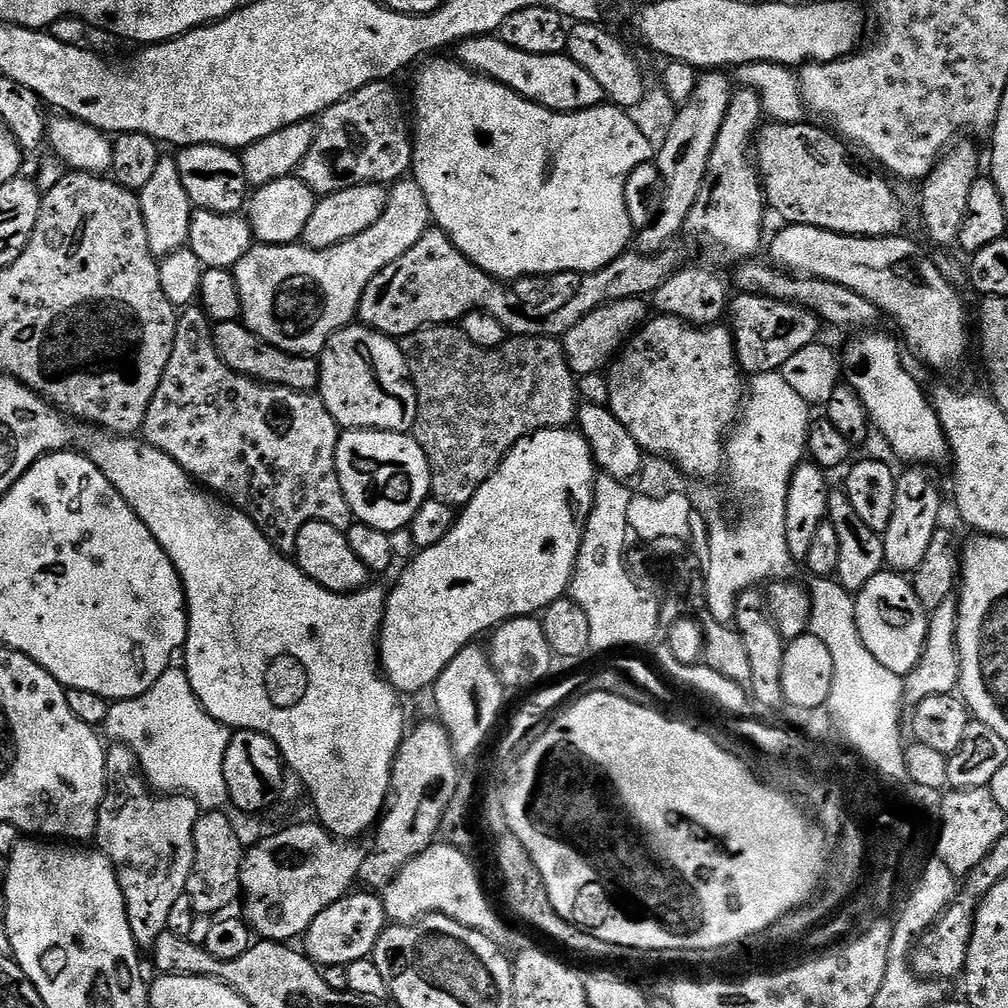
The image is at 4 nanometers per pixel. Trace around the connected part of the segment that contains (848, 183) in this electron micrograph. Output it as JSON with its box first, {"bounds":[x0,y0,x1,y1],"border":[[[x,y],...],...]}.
{"bounds":[758,122,905,236],"border":[[[768,122],[761,127],[758,133],[758,171],[764,186],[764,199],[767,207],[772,208],[778,215],[784,219],[785,225],[801,224],[802,226],[814,226],[815,228],[825,228],[831,232],[837,232],[843,236],[899,236],[905,231],[904,229],[904,208],[900,205],[900,200],[896,197],[896,192],[879,176],[879,171],[871,172],[868,168],[856,164],[856,160],[852,157],[853,149],[835,131],[829,130],[827,127],[821,126],[819,123],[808,124],[809,122],[801,122],[799,124],[777,124]]]}

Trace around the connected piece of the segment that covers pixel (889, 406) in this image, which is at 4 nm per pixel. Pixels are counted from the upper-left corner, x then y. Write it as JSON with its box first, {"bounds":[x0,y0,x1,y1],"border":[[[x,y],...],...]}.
{"bounds":[842,330,950,466],"border":[[[868,330],[852,340],[842,351],[842,376],[847,387],[853,388],[862,398],[868,411],[871,427],[888,439],[892,452],[912,466],[936,466],[939,460],[947,461],[950,453],[948,439],[942,430],[932,401],[920,389],[920,384],[904,369],[900,357],[901,345],[880,330]]]}

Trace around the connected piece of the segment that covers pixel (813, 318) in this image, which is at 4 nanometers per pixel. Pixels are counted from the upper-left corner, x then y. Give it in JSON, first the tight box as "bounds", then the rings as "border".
{"bounds":[730,294,822,376],"border":[[[736,294],[730,300],[730,327],[736,343],[736,362],[745,373],[760,376],[764,372],[780,372],[798,350],[817,343],[822,329],[817,313],[785,300],[771,300],[769,296]]]}

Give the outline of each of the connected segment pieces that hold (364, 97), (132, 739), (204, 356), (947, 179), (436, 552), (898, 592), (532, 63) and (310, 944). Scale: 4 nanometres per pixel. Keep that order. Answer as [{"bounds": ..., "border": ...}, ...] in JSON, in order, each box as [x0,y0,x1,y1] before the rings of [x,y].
[{"bounds":[294,82,413,198],"border":[[[388,82],[367,84],[354,95],[347,96],[342,102],[330,106],[320,113],[315,121],[316,140],[306,150],[306,158],[297,166],[294,175],[297,176],[319,198],[329,196],[338,190],[346,190],[359,184],[382,184],[391,186],[398,180],[409,175],[412,167],[413,133],[410,131],[410,120],[404,117],[406,104],[400,101],[398,93]]]},{"bounds":[102,667,230,810],"border":[[[183,667],[167,668],[144,696],[115,701],[102,728],[106,736],[108,731],[109,741],[119,742],[135,754],[149,789],[160,794],[191,796],[204,810],[225,807],[222,762],[230,732],[198,702]]]},{"bounds":[143,306,354,557],"border":[[[189,306],[177,315],[170,362],[166,362],[162,382],[158,382],[158,390],[154,390],[154,398],[146,410],[143,439],[151,448],[174,458],[174,462],[207,491],[245,512],[284,556],[291,557],[295,553],[298,530],[302,530],[306,522],[326,522],[342,533],[347,533],[354,523],[352,507],[342,490],[336,465],[341,435],[340,425],[330,410],[326,410],[319,395],[277,384],[261,384],[230,370],[216,349],[214,325],[199,306]]]},{"bounds":[920,138,982,246],"border":[[[960,138],[936,162],[932,173],[925,176],[920,188],[920,220],[936,246],[952,246],[960,239],[962,222],[966,222],[966,205],[970,186],[982,175],[980,152],[970,141]]]},{"bounds":[378,427,598,694],"border":[[[571,427],[566,428],[543,428],[541,432],[531,432],[526,438],[522,438],[517,444],[508,451],[504,461],[498,466],[498,470],[494,474],[490,474],[490,478],[486,478],[486,482],[482,482],[482,486],[474,494],[474,498],[470,498],[470,502],[463,505],[459,509],[454,526],[450,530],[450,534],[446,534],[446,538],[442,538],[442,542],[438,542],[438,546],[430,546],[429,548],[422,548],[417,551],[416,555],[411,560],[407,561],[404,573],[400,576],[400,581],[393,586],[392,592],[387,593],[386,603],[384,606],[384,625],[380,628],[380,642],[378,645],[378,663],[382,669],[382,675],[393,688],[396,689],[397,693],[405,694],[404,692],[420,692],[423,688],[431,689],[436,683],[436,679],[442,674],[442,670],[446,670],[446,666],[450,666],[450,662],[463,650],[467,648],[469,644],[473,643],[477,638],[485,632],[485,634],[491,633],[493,630],[500,627],[501,624],[506,620],[516,620],[520,616],[535,617],[537,614],[543,613],[544,609],[549,608],[555,600],[561,599],[569,591],[572,583],[572,575],[576,569],[576,563],[578,562],[578,554],[580,553],[580,547],[584,541],[584,527],[588,525],[588,516],[592,513],[592,503],[596,497],[596,481],[598,479],[598,469],[596,467],[596,461],[592,459],[592,448],[586,442],[584,437],[579,430],[573,430]]]},{"bounds":[855,570,929,678],"border":[[[882,570],[862,586],[862,590],[855,593],[856,601],[856,621],[858,622],[858,632],[862,634],[862,642],[866,642],[866,650],[886,666],[886,670],[894,670],[901,678],[908,675],[914,666],[922,658],[922,650],[926,646],[926,634],[928,633],[929,609],[918,598],[918,594],[912,589],[911,579],[907,575],[891,570]]]},{"bounds":[454,35,605,112],"border":[[[499,35],[475,36],[455,45],[454,56],[472,72],[514,90],[522,98],[549,108],[552,112],[581,112],[605,103],[602,86],[587,70],[582,70],[567,54],[530,54],[514,50],[500,40]]]},{"bounds":[302,891,390,968],"border":[[[359,891],[344,895],[332,905],[326,906],[303,934],[302,948],[313,964],[324,968],[347,966],[355,960],[366,960],[371,957],[378,938],[390,921],[384,909],[384,901],[375,891]]]}]

